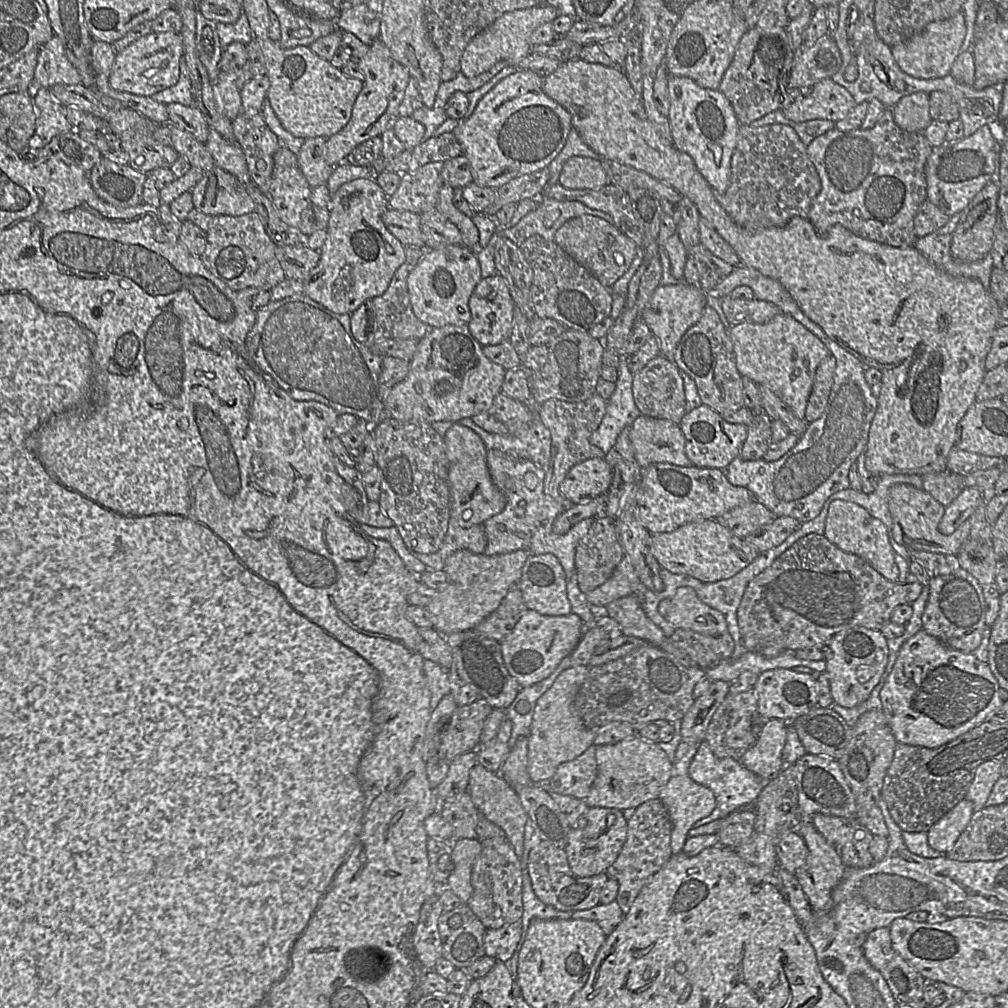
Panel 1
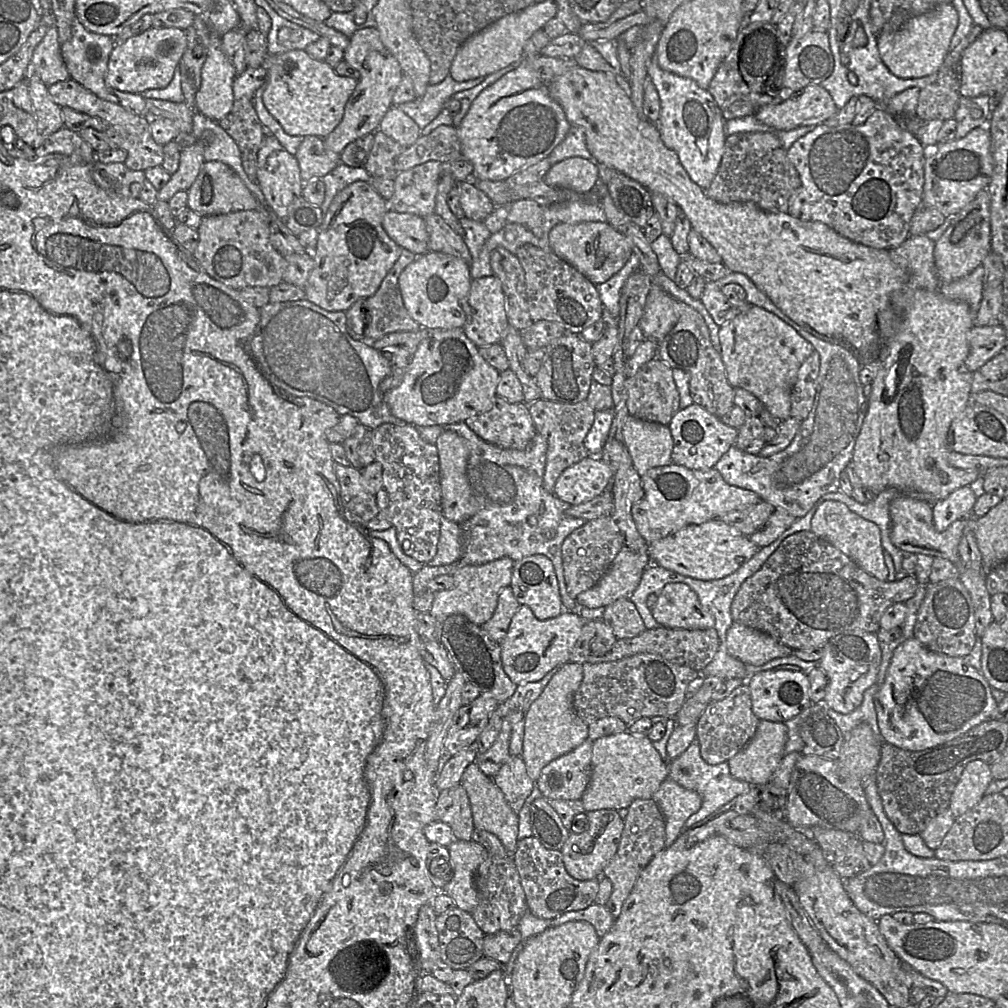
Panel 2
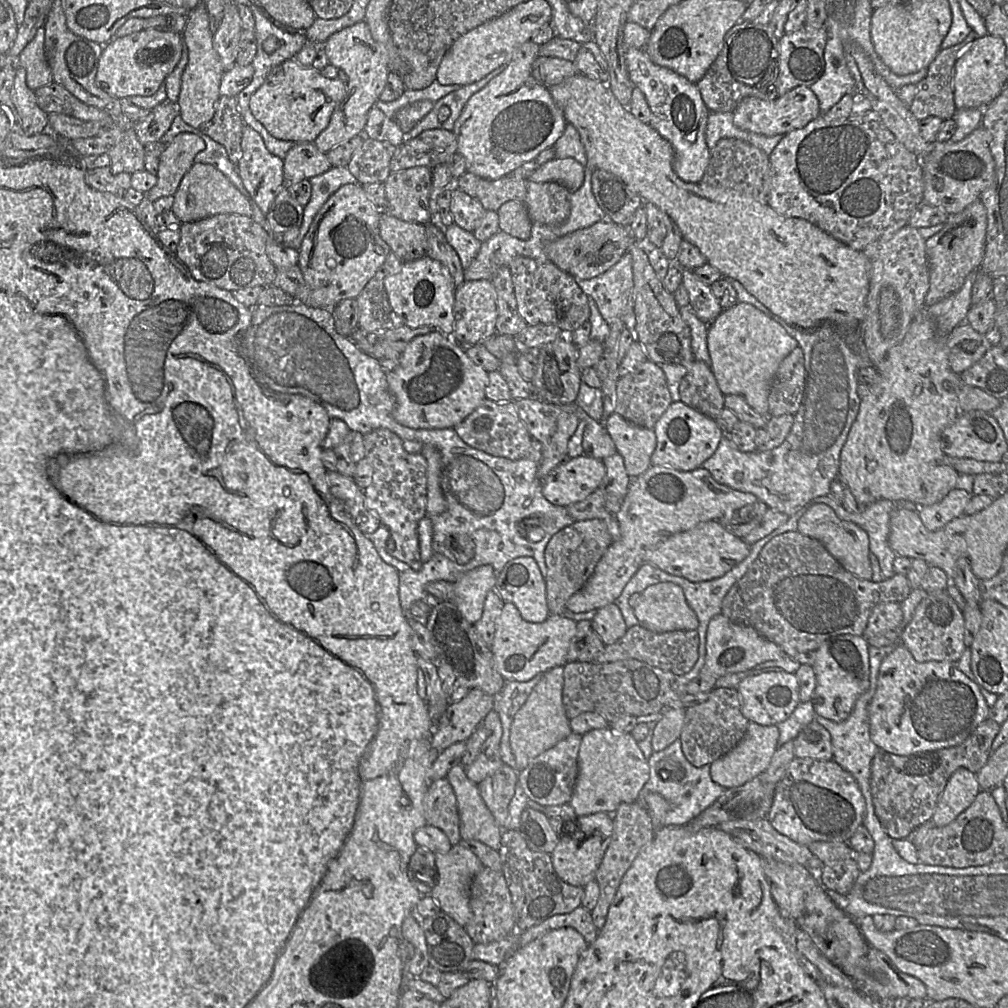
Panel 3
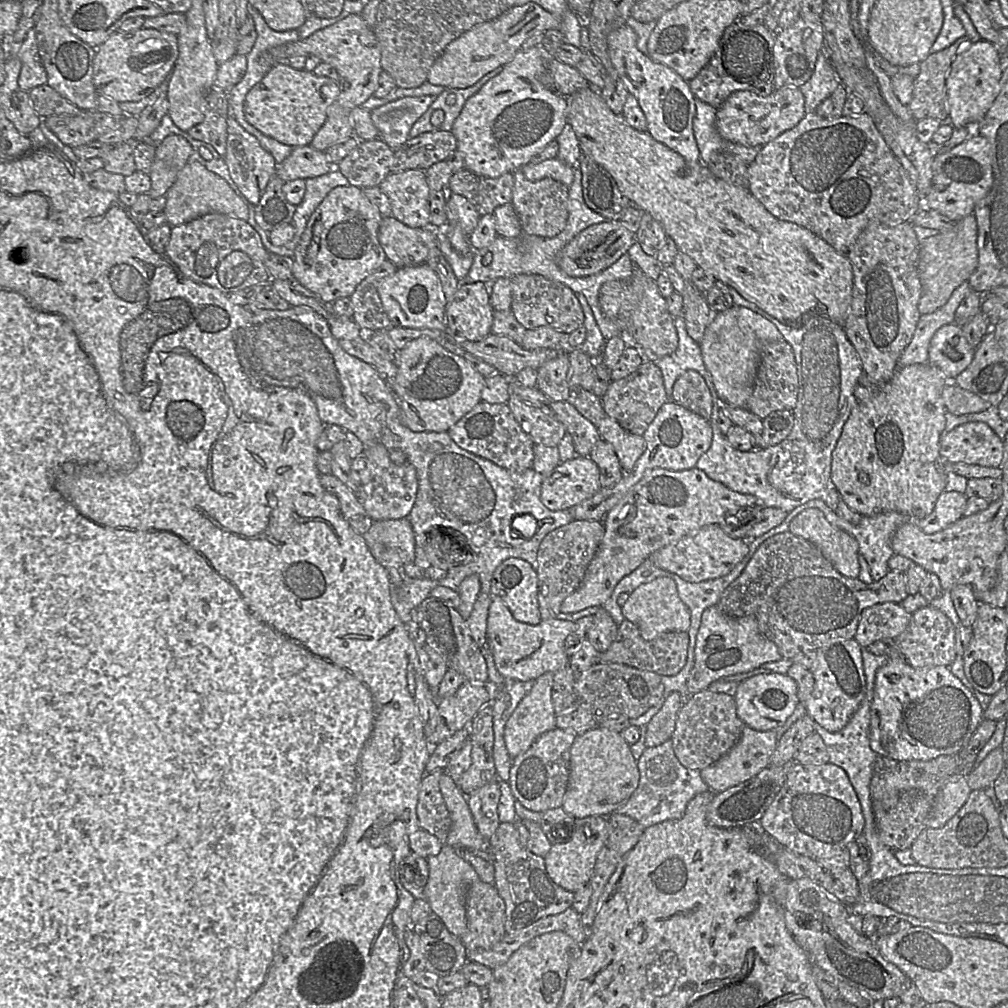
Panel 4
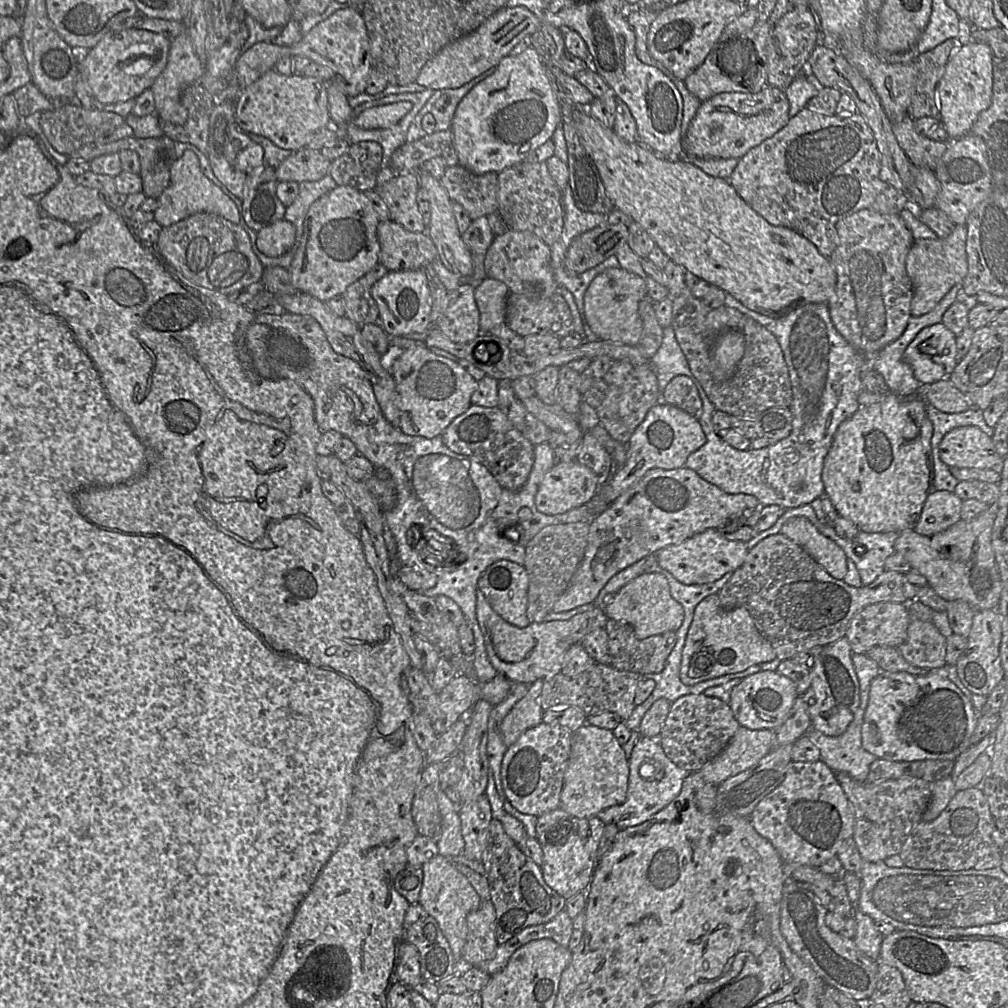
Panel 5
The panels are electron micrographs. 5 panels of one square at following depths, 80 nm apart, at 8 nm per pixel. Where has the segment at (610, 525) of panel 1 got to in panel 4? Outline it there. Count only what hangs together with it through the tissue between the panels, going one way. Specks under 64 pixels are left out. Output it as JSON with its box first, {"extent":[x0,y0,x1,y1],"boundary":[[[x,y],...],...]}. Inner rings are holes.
{"extent":[537,520,604,620],"boundary":[[[573,520],[549,532],[537,552],[538,603],[542,620],[557,618],[563,601],[581,584],[604,537],[602,521]]]}

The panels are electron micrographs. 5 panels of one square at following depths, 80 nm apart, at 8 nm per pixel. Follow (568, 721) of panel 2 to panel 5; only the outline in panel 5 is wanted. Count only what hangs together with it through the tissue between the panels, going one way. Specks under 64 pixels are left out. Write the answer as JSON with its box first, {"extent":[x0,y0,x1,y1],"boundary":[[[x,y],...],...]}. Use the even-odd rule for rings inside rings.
{"extent":[501,680,545,745],"boundary":[[[536,680],[529,686],[526,695],[518,701],[501,724],[505,745],[513,745],[528,729],[543,722],[544,709],[540,697],[545,681]]]}

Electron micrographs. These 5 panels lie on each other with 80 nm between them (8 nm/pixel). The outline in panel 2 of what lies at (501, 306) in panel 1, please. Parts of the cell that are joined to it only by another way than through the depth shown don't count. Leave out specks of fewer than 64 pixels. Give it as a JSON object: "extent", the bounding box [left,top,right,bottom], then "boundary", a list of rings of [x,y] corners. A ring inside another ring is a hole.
{"extent":[462,276,509,347],"boundary":[[[496,276],[472,279],[469,292],[464,299],[464,312],[466,319],[462,329],[477,347],[501,343],[509,329],[509,323],[501,281]]]}

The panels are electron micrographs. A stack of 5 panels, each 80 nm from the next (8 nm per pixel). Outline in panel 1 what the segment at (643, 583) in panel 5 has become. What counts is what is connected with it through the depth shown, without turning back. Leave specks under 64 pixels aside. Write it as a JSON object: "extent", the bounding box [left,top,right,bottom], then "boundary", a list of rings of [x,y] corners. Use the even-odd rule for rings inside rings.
{"extent":[658,586,728,636],"boundary":[[[689,586],[679,587],[673,597],[662,600],[658,610],[675,629],[688,629],[711,636],[728,631],[725,616],[703,603]]]}

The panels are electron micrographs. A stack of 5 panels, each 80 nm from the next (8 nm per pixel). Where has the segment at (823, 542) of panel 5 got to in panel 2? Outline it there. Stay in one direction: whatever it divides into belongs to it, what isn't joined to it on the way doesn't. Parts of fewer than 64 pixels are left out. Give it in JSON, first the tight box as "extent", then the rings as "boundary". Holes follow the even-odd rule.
{"extent":[809,500,888,581],"boundary":[[[833,500],[821,503],[811,519],[809,531],[840,550],[865,572],[880,581],[888,580],[888,567],[879,527],[852,512],[844,503]]]}

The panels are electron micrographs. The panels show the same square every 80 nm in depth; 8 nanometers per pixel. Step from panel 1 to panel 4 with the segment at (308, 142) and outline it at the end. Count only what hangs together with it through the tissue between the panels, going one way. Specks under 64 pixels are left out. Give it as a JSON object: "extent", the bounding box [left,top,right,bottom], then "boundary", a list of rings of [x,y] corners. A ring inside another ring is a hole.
{"extent":[276,144,334,182],"boundary":[[[309,144],[294,148],[291,154],[278,165],[276,174],[284,182],[309,179],[328,173],[334,166],[323,151]]]}

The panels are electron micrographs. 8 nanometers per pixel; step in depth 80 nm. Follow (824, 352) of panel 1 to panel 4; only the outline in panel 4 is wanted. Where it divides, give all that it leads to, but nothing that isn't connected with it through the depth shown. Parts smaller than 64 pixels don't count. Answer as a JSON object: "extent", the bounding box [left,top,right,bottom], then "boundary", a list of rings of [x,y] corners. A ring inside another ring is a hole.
{"extent":[700,306,783,409],"boundary":[[[733,306],[716,315],[700,346],[703,362],[712,377],[716,395],[724,405],[746,409],[754,390],[764,345],[781,340],[783,337],[772,322],[748,308]]]}

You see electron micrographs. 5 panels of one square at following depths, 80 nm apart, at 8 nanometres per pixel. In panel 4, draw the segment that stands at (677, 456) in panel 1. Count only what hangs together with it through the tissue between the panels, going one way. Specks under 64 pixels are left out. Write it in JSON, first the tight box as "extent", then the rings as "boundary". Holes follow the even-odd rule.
{"extent":[597,416,646,472],"boundary":[[[606,416],[597,427],[602,439],[609,442],[619,459],[622,470],[630,472],[646,449],[643,435],[632,434],[618,422]]]}

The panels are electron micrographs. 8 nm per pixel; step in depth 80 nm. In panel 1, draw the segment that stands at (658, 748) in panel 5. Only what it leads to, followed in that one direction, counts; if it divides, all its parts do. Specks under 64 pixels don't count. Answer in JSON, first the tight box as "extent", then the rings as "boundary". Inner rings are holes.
{"extent":[689,741,766,827],"boundary":[[[706,741],[698,744],[698,750],[689,766],[689,776],[696,783],[709,788],[716,799],[716,806],[712,813],[697,821],[694,827],[716,819],[724,819],[742,807],[753,806],[766,783],[766,780],[747,770],[738,760],[731,757],[716,757]]]}

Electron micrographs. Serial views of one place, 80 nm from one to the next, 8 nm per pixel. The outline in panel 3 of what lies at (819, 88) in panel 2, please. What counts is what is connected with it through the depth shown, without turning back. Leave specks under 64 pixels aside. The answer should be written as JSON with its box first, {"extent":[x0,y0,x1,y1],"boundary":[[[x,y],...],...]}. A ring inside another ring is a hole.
{"extent":[732,86,822,137],"boundary":[[[809,86],[796,87],[772,101],[746,97],[732,113],[733,123],[738,128],[767,137],[786,135],[822,115],[818,98]]]}

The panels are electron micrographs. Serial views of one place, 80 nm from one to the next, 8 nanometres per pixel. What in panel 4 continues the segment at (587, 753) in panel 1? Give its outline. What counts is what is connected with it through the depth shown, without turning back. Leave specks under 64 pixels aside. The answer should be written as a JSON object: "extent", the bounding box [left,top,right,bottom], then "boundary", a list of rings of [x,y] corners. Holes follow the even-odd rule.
{"extent":[509,728,576,812],"boundary":[[[555,728],[540,735],[523,754],[512,759],[509,786],[516,801],[533,812],[545,812],[563,805],[570,773],[571,747],[576,734]]]}

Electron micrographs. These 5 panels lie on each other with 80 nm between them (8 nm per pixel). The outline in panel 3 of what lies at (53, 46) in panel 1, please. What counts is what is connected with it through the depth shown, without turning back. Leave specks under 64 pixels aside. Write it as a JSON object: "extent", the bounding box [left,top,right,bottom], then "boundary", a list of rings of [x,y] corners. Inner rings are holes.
{"extent":[17,27,53,91],"boundary":[[[41,27],[17,58],[17,66],[25,68],[26,84],[33,91],[53,83],[52,71],[44,49],[44,37],[45,31]]]}

